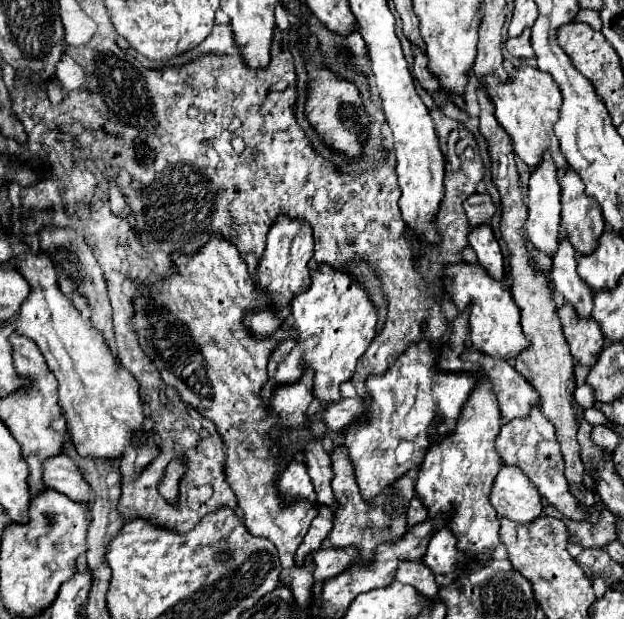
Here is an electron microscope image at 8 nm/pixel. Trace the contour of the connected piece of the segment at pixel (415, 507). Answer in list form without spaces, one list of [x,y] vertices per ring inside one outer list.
[[[415,497],[415,499],[411,501],[409,513],[407,513],[407,523],[409,523],[409,527],[411,527],[411,525],[417,525],[417,523],[421,523],[421,521],[425,521],[427,517],[429,517],[429,509],[425,509],[425,505]]]

